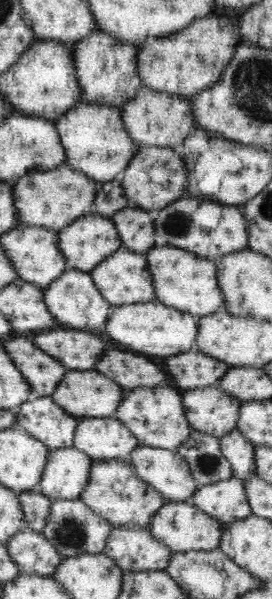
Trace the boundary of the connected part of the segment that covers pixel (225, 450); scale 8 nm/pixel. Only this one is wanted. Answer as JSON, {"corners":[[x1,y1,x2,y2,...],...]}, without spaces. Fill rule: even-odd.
{"corners":[[236,428,219,438,221,453,229,460,233,476,247,481,254,477,255,458,253,444]]}

